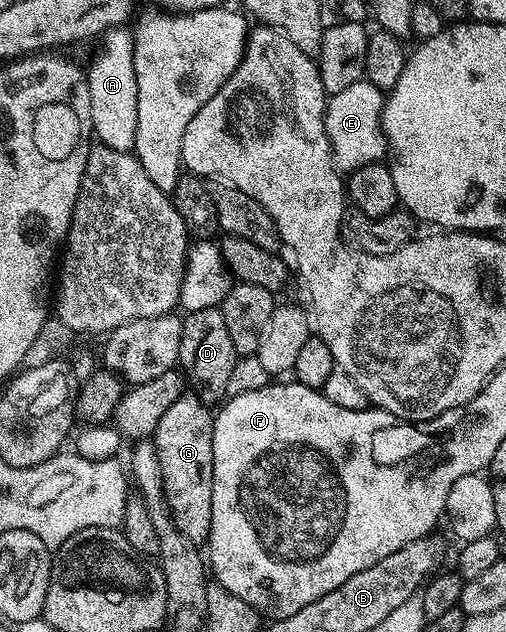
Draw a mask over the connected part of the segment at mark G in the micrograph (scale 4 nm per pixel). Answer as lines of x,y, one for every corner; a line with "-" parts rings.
184,392
176,404
172,404
172,408
160,416
152,435
170,515
179,532
195,544
209,543
212,528
213,431
214,414
211,407
197,393

